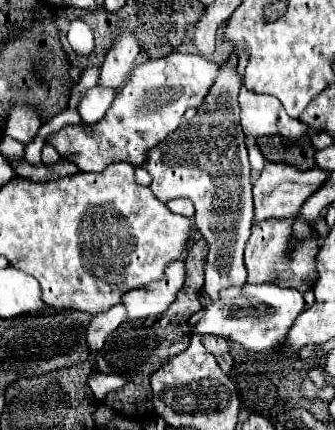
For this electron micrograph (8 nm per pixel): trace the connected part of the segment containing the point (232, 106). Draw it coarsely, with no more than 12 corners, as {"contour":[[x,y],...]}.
{"contour":[[237,61],[141,165],[193,201],[203,291],[247,283],[253,199]]}

